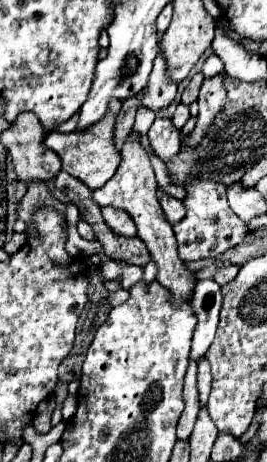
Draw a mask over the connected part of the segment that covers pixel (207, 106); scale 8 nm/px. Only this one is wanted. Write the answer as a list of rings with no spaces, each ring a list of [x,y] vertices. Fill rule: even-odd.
[[[225,72],[215,74],[211,78],[205,78],[201,92],[199,92],[199,116],[197,116],[197,126],[195,130],[187,136],[187,140],[183,142],[183,146],[187,148],[195,148],[209,132],[213,120],[217,118],[217,114],[223,110],[225,102],[227,102],[227,90],[223,86],[225,80]]]

